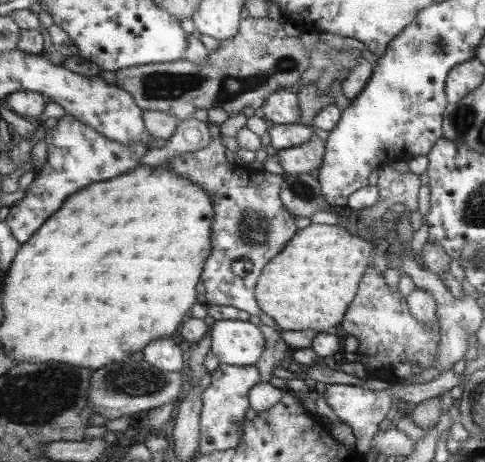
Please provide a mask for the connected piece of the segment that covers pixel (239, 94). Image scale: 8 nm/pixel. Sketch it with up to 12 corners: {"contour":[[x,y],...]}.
{"contour":[[243,18],[204,64],[120,69],[141,109],[229,116],[297,89],[310,49]]}

